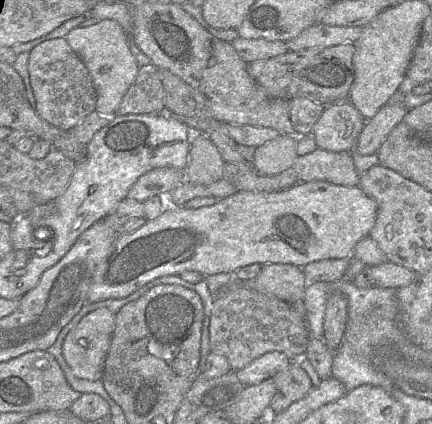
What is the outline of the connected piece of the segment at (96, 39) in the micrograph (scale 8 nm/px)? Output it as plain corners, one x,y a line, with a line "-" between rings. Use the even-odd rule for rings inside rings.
101,20
91,27
73,29
68,33
66,40
93,79
97,94
95,111
103,116
115,116
125,93
139,71
138,63
131,53
121,25
114,20

